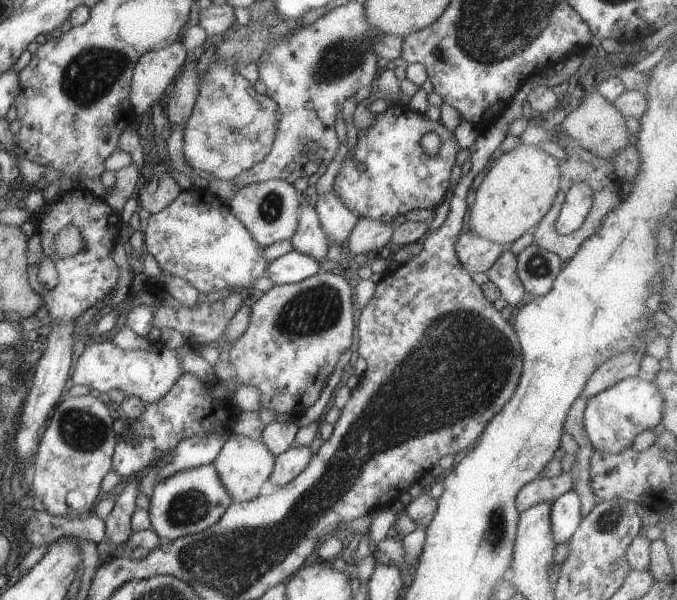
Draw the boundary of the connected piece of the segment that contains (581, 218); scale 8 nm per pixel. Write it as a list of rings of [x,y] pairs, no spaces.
[[[584,182],[568,189],[555,224],[560,234],[570,234],[582,226],[592,206],[592,194],[592,189]]]

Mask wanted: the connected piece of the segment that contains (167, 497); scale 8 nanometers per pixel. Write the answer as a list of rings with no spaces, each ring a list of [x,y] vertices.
[[[213,464],[184,469],[158,480],[148,508],[151,528],[163,542],[202,532],[216,524],[232,504],[232,497],[220,482]]]

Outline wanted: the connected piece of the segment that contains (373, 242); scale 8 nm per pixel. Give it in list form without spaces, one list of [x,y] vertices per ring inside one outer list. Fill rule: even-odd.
[[[368,217],[360,218],[346,242],[348,254],[363,259],[380,251],[391,241],[394,224],[384,224]]]

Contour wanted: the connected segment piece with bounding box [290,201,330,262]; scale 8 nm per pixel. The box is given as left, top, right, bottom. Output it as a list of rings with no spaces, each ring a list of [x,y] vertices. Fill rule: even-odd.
[[[301,202],[299,225],[290,238],[293,250],[311,256],[317,261],[327,261],[330,244],[320,224],[315,206]]]

